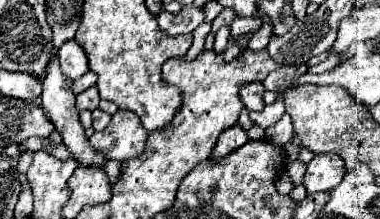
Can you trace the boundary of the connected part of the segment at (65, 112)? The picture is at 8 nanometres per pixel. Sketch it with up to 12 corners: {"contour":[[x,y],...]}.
{"contour":[[58,57],[42,81],[42,109],[80,165],[108,159],[90,145],[80,123],[72,79]]}

